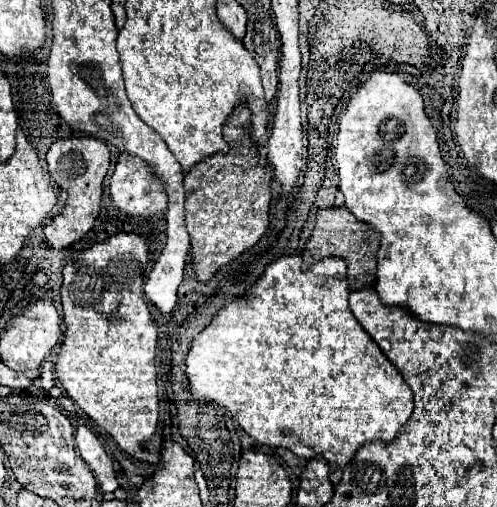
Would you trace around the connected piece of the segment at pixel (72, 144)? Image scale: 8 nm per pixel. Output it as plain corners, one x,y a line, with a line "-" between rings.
78,136
78,138
66,138
54,142
46,154
46,162
52,180
66,192
66,204
64,210
52,218
50,226
44,228
44,234
46,234
46,242
52,248
62,250
82,240
92,230
94,220
100,214
102,182
110,166
110,152
102,140
92,136

